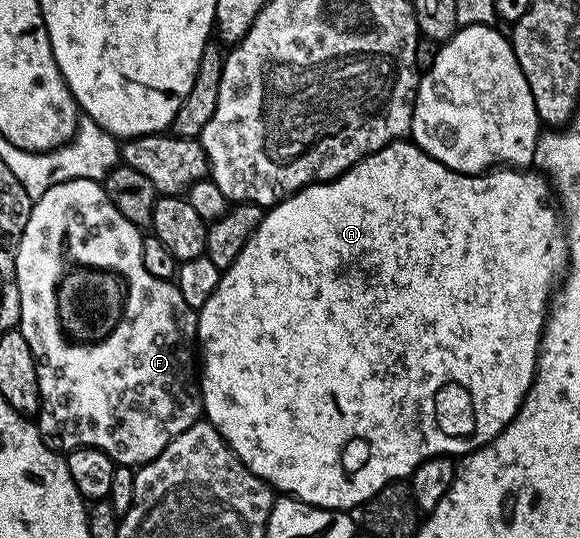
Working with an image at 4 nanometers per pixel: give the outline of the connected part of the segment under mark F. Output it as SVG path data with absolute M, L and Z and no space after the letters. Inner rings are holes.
M68 180L47 189L40 199L33 202L16 254L16 280L20 294L18 329L22 337L26 337L26 345L30 345L30 353L34 353L40 390L38 426L45 445L57 453L67 453L75 447L97 447L118 465L136 469L156 459L158 453L162 453L162 449L178 437L178 433L186 433L190 425L201 422L198 359L194 354L198 347L197 308L182 301L182 293L175 282L155 279L146 273L146 265L142 265L141 228L118 213L99 182ZM68 259L84 259L84 263L104 263L104 267L116 267L116 271L124 271L124 275L128 275L128 283L132 283L128 319L124 319L124 327L108 339L108 347L68 347L68 343L60 339L52 287L56 287L56 275L64 271L64 263L68 263Z

